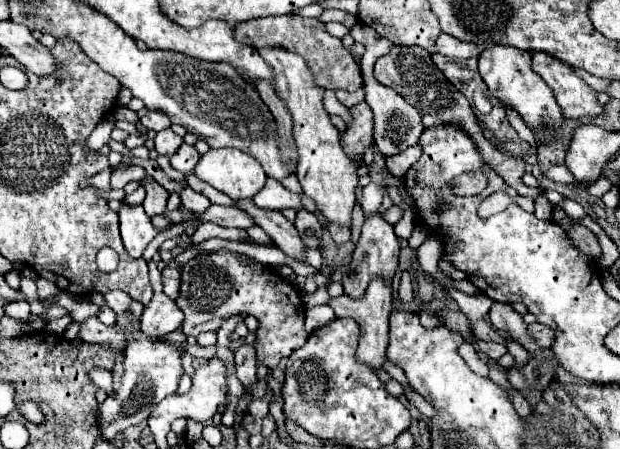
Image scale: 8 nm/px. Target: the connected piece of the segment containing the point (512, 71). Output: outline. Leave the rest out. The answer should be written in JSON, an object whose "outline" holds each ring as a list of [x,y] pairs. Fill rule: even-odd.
{"outline":[[[495,45],[479,55],[479,73],[489,87],[489,93],[497,97],[503,105],[511,105],[529,127],[539,127],[541,123],[557,127],[565,119],[549,85],[537,73],[533,73],[529,51]]]}

